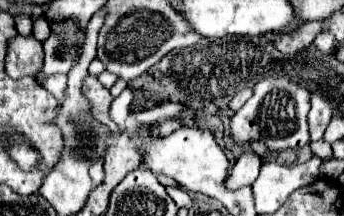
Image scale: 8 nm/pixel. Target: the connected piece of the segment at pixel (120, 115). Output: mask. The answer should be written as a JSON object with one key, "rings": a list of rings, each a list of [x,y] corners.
{"rings":[[[129,87],[116,97],[110,107],[110,117],[119,127],[119,134],[122,134],[126,129],[126,119],[129,115],[129,107],[133,100],[133,93]]]}

